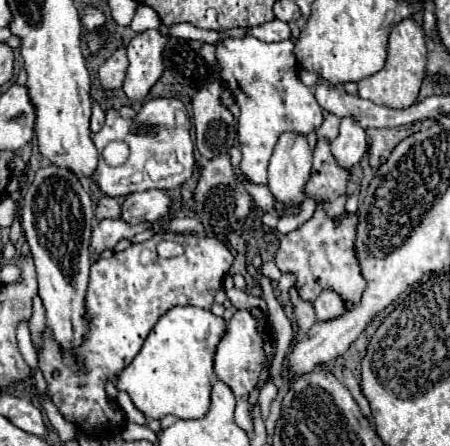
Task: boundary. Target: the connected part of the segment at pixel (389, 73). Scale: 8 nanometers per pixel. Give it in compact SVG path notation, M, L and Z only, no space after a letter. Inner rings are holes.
M403 19L399 25L393 27L389 37L389 55L385 67L375 75L369 75L359 81L359 97L373 101L375 105L387 105L393 109L411 107L417 101L421 81L425 77L425 35L421 27L413 19Z

